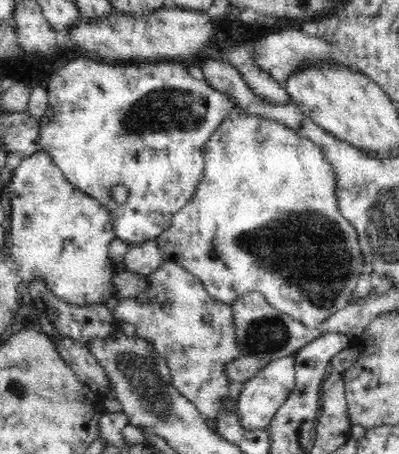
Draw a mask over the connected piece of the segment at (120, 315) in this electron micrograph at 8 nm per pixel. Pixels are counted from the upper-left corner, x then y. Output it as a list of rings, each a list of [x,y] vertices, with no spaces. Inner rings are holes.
[[[164,261],[162,266],[154,274],[147,277],[150,290],[136,295],[135,298],[119,299],[117,306],[114,308],[112,316],[117,325],[134,324],[137,335],[147,340],[154,346],[156,353],[164,358],[167,362],[172,384],[176,390],[180,391],[190,402],[196,405],[196,408],[203,416],[212,423],[218,414],[226,412],[224,404],[230,410],[236,410],[238,400],[238,385],[235,385],[228,375],[224,373],[224,366],[243,356],[240,351],[238,341],[236,341],[236,327],[234,327],[234,315],[232,305],[220,302],[210,296],[200,280],[184,270],[177,262]],[[204,314],[212,316],[211,322],[204,322]]]

